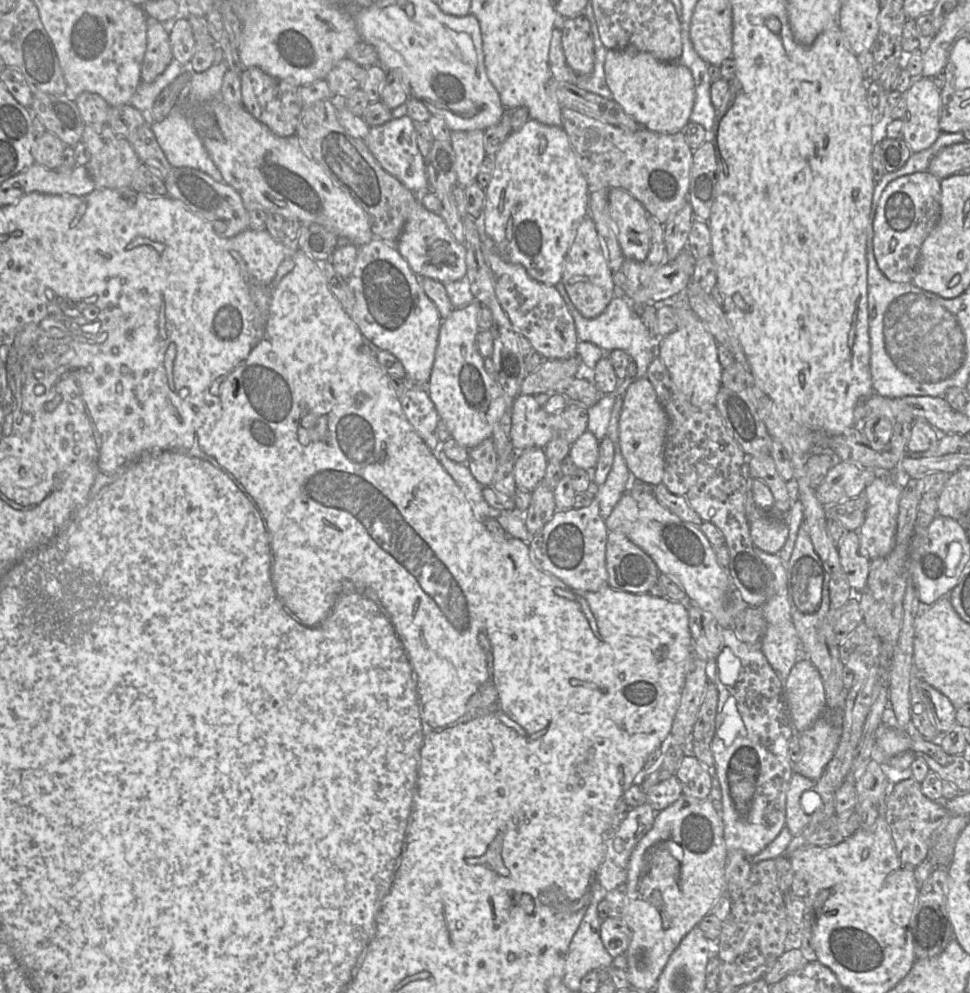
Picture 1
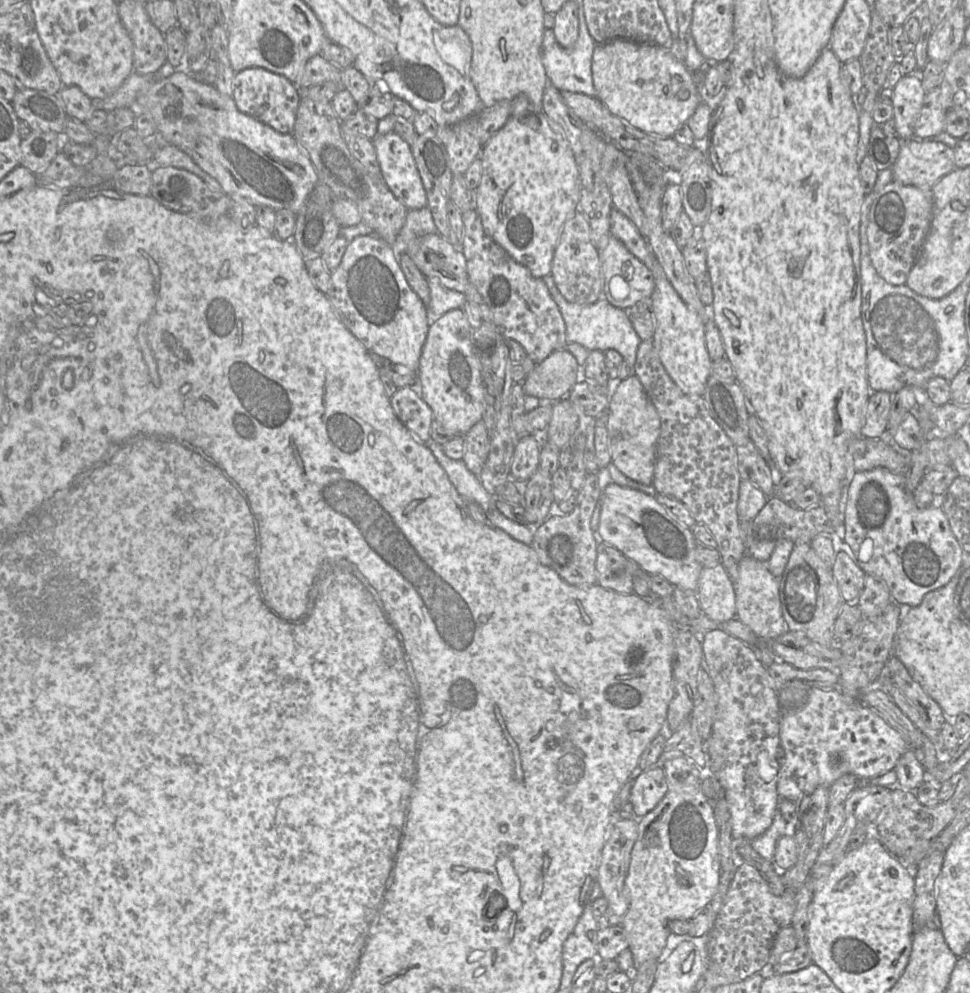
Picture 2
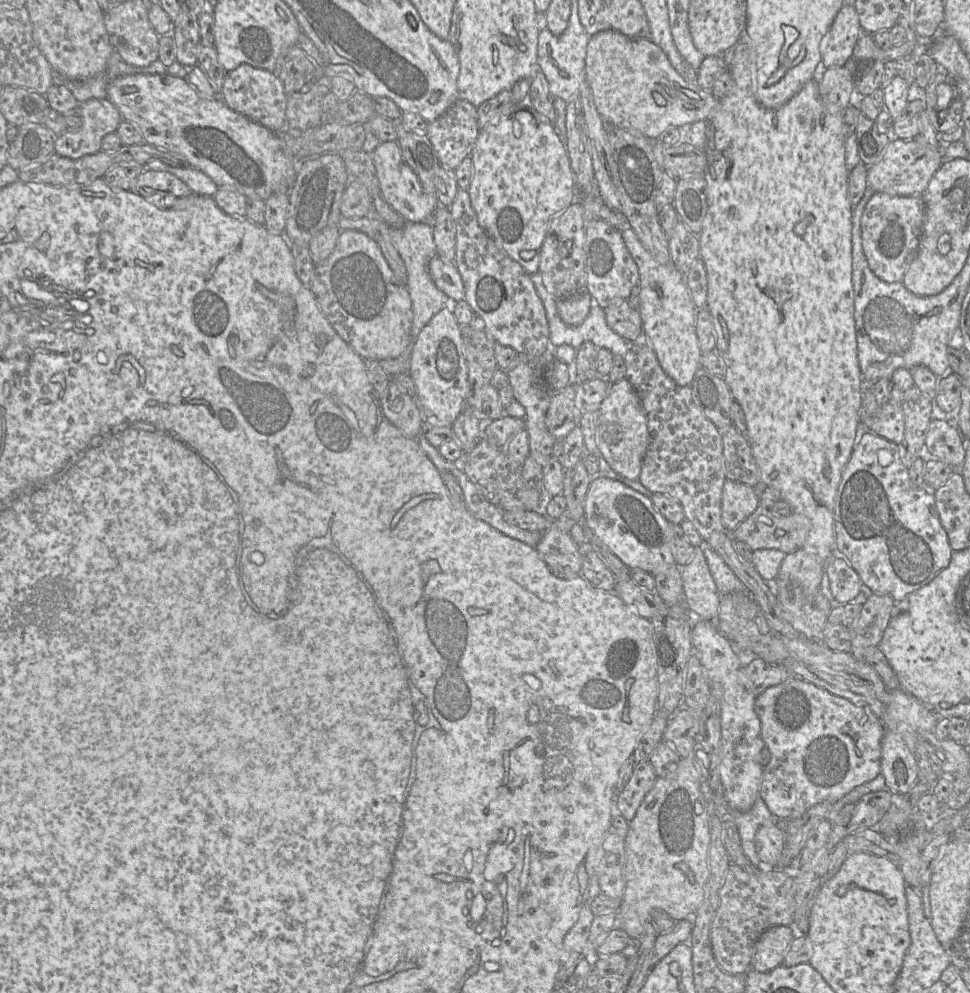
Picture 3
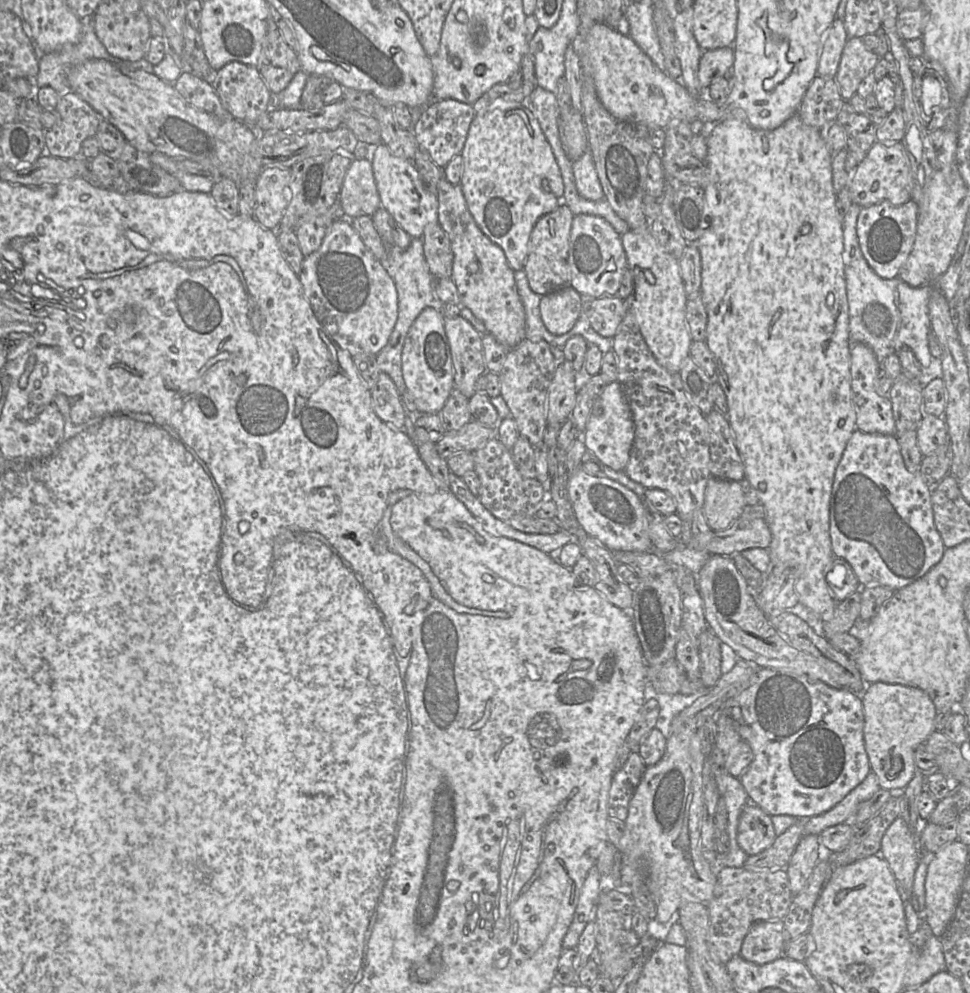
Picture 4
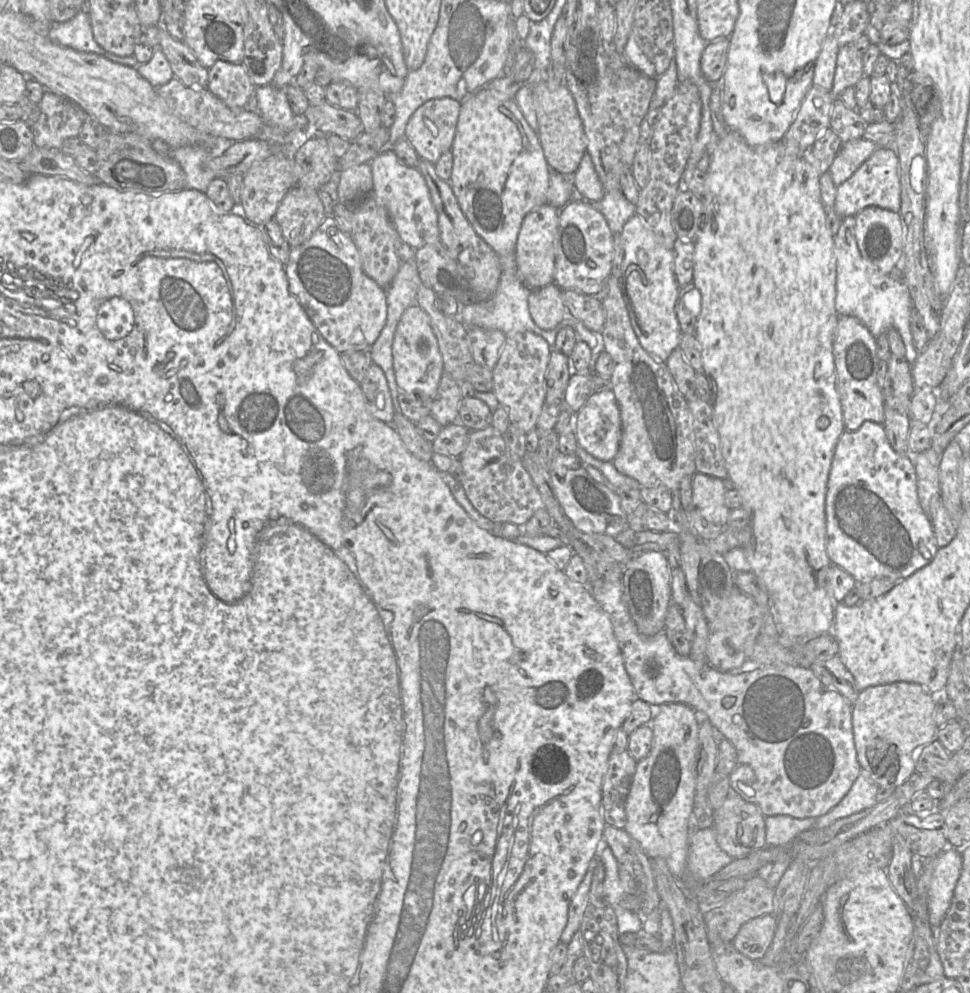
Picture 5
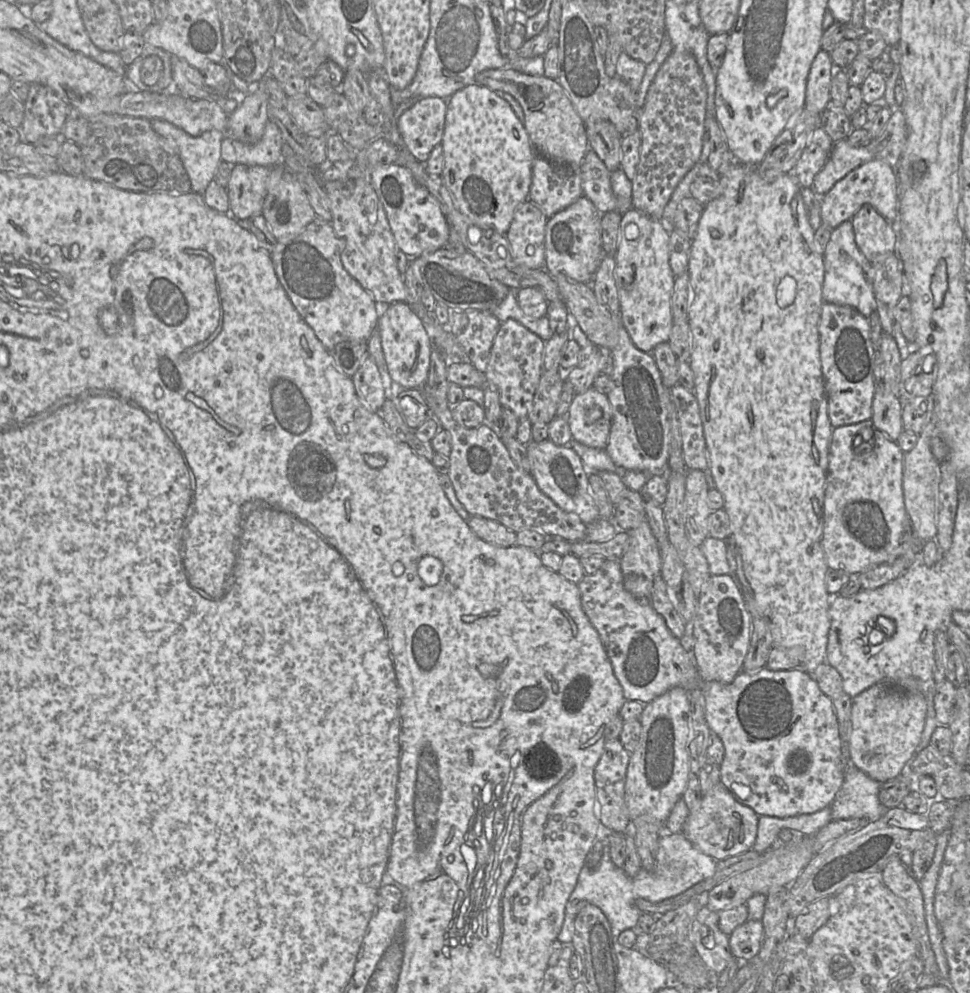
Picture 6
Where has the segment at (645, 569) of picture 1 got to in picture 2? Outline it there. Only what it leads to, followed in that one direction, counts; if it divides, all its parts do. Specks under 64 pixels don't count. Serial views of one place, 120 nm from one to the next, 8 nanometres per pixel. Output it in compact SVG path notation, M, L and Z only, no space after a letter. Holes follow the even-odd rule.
M598 538L597 584L619 593L632 594L634 590L633 576L638 569L641 568L634 560Z

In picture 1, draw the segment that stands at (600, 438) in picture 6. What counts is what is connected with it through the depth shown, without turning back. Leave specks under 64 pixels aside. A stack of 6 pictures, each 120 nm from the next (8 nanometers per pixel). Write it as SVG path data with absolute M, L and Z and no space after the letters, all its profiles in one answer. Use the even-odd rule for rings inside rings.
M640 378L630 384L623 396L619 419L621 452L632 475L652 486L657 486L663 479L667 427L668 416L648 378Z

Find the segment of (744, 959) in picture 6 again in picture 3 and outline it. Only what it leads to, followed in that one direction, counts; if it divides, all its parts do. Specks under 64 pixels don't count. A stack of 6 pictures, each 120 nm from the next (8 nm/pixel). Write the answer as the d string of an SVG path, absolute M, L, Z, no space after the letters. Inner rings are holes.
M773 926L759 937L751 969L766 973L783 963L797 933L793 926Z

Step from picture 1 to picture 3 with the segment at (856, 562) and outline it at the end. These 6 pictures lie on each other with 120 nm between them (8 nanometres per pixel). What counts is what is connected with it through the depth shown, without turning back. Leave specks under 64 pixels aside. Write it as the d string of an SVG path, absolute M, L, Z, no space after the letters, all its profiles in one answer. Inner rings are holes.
M838 557L830 559L826 564L831 595L835 603L852 602L863 589L863 582L849 564L848 560Z

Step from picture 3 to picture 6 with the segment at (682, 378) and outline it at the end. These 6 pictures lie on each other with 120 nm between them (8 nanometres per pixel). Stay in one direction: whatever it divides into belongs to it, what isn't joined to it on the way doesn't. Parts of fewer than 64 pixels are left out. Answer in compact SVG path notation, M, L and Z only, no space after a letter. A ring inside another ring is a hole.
M631 208L622 214L619 241L614 256L614 277L622 322L633 344L651 353L661 342L668 342L673 327L671 297L675 275L669 263L670 226Z

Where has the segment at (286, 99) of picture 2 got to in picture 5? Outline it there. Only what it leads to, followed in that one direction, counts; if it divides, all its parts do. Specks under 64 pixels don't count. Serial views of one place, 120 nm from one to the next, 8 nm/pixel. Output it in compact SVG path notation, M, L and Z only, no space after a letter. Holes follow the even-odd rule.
M223 60L208 69L207 88L227 106L247 110L256 90L243 66Z

